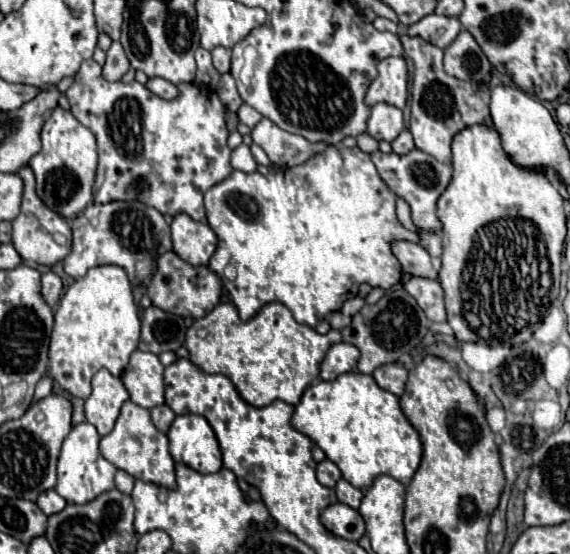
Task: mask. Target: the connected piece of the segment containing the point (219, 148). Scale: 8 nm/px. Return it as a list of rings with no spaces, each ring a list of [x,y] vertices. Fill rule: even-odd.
[[[87,59],[81,65],[79,73],[75,75],[75,83],[65,91],[65,95],[69,99],[73,117],[89,127],[97,137],[99,165],[93,185],[95,203],[109,203],[117,199],[141,201],[167,215],[187,213],[191,219],[205,219],[205,191],[233,173],[229,163],[231,149],[227,147],[229,131],[225,127],[225,105],[213,89],[199,87],[197,83],[179,83],[177,89],[179,95],[167,101],[153,95],[137,81],[105,81],[101,75],[101,65],[97,65],[93,59]]]

